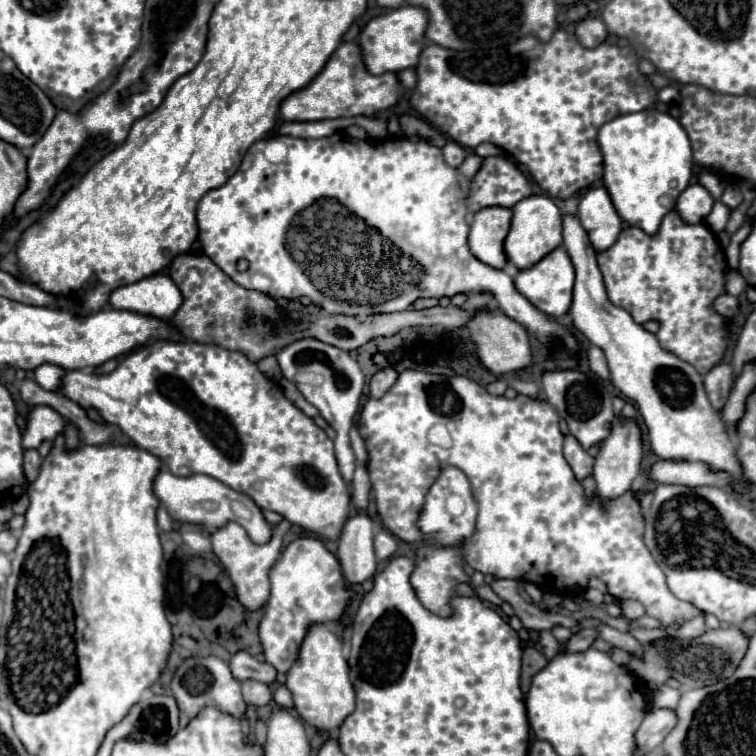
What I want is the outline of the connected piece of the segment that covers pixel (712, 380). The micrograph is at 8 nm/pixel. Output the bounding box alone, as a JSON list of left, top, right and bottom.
[704,363,734,413]

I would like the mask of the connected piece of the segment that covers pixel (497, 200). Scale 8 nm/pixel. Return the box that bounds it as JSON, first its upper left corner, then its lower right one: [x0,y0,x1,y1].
[466,157,532,213]

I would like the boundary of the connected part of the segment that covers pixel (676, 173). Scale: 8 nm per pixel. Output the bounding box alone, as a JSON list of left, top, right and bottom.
[598,111,692,235]

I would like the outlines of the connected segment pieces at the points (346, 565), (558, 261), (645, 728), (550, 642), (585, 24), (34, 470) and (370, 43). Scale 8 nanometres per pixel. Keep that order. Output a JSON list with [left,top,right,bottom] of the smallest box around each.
[[338,515,378,585],[514,247,574,315],[636,709,678,755],[539,631,559,662],[576,17,608,47],[24,449,42,481],[358,5,428,75]]

